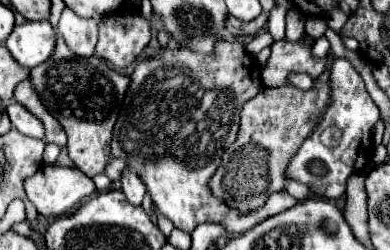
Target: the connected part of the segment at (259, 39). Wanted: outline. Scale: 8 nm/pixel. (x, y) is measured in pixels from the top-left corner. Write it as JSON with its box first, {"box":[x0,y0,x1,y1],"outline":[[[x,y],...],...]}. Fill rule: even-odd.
{"box":[246,30,274,56],"outline":[[[262,30],[262,32],[258,32],[258,34],[252,38],[252,42],[248,42],[248,44],[246,44],[246,50],[248,50],[248,54],[256,56],[262,48],[270,46],[272,42],[274,42],[274,40],[272,40],[270,32],[268,32],[268,30]]]}

